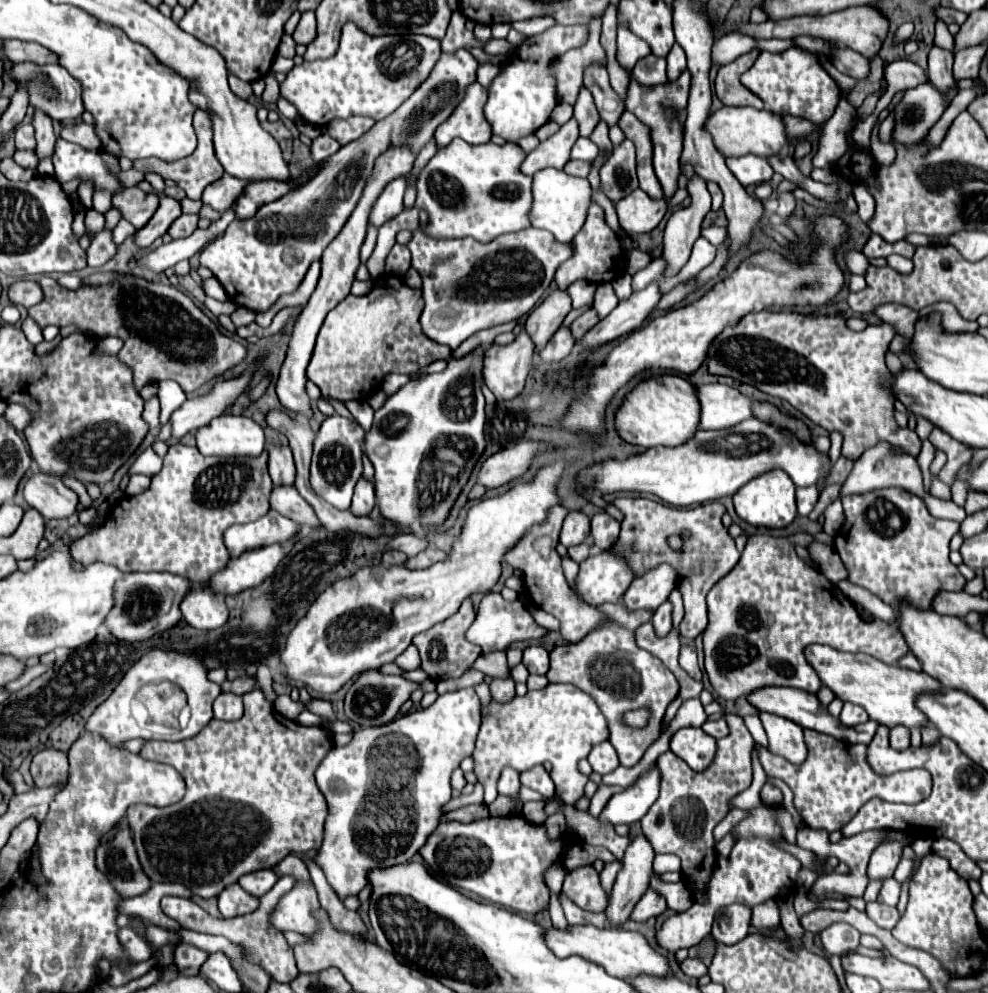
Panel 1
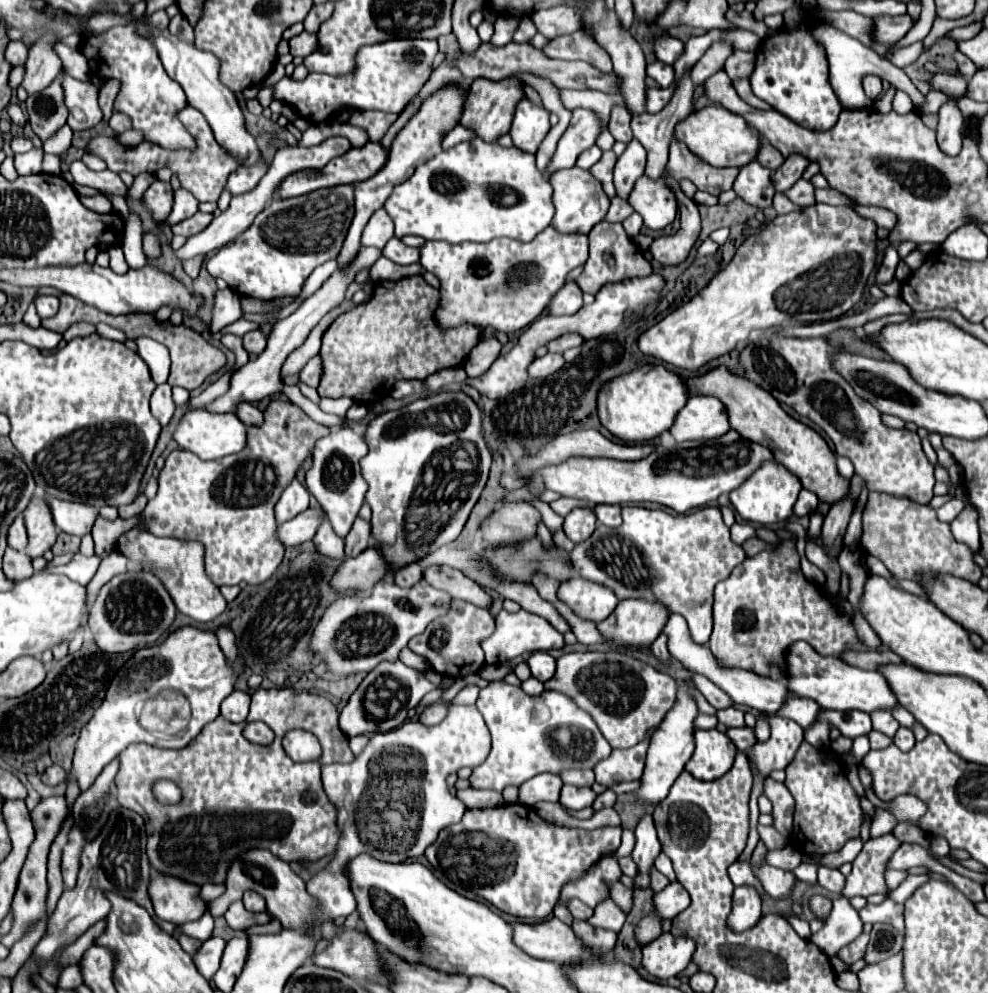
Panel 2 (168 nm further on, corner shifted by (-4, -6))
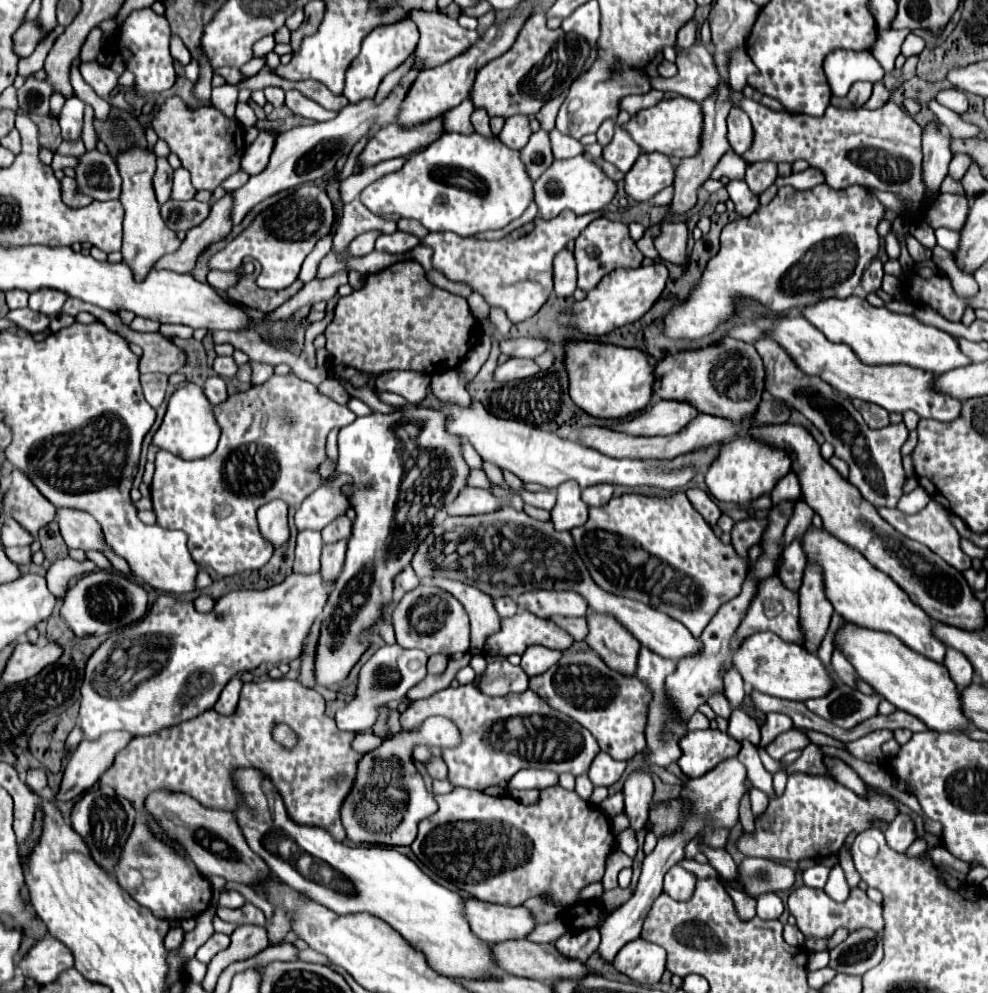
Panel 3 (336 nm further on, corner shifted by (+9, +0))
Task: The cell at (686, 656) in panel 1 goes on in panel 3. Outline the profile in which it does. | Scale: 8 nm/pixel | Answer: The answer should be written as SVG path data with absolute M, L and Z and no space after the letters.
M713 693L713 697L709 697L707 703L709 703L709 707L711 707L717 715L729 719L729 715L731 715L731 707L729 707L729 701L725 699L723 693Z

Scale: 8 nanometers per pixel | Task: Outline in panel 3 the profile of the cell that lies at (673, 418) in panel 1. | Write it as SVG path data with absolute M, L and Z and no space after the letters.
M569 341L565 365L569 371L569 395L591 417L625 419L647 409L653 399L653 365L639 349Z

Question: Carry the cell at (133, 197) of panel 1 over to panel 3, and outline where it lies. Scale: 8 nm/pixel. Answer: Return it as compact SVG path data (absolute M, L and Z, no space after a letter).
M157 159L157 171L153 175L153 189L155 189L155 197L157 197L157 201L161 205L165 201L169 201L169 195L171 195L171 177L173 177L173 169L169 167L167 159Z

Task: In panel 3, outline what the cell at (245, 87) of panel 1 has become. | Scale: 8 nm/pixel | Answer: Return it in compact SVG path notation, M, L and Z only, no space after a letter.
M237 103L237 111L235 111L235 117L239 123L243 123L245 127L251 127L257 123L257 117L253 113L253 109L247 105L247 103Z

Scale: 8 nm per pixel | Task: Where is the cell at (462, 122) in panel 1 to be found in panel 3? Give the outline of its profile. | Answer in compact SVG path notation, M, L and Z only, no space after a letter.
M533 13L521 27L513 47L477 71L471 101L475 109L485 109L489 117L537 113L545 101L561 95L573 83L581 73L589 51L591 47L587 41L577 35L563 33L561 29L547 29L545 13Z

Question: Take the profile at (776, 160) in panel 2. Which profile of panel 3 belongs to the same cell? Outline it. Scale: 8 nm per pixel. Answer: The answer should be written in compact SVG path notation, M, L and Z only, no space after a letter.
M731 109L727 117L727 139L733 149L737 149L739 155L743 155L753 145L753 127L749 117L741 109Z

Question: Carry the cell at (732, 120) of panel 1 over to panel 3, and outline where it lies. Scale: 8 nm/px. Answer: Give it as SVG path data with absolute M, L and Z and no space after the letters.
M685 97L663 99L657 105L639 111L635 117L629 119L625 129L637 141L643 151L657 151L665 153L671 159L693 157L699 153L701 137L703 137L703 109L697 101L689 101Z

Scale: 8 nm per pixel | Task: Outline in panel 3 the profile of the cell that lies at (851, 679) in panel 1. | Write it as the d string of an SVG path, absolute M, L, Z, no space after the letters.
M755 633L751 635L735 653L733 657L735 669L743 675L753 689L761 693L789 699L789 701L807 701L829 695L837 687L837 681L829 673L829 669L821 663L815 653L809 653L801 645L793 645L777 637L775 633Z

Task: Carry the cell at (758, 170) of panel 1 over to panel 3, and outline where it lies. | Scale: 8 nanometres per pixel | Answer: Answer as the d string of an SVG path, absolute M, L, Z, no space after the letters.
M733 179L727 185L729 197L735 203L735 209L741 217L751 215L759 207L759 195L755 195L751 189L747 189L745 179Z

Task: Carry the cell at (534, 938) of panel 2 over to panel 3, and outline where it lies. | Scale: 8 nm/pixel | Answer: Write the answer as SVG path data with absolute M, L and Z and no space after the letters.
M467 899L465 911L473 933L491 945L511 939L527 939L527 935L537 927L535 915L523 905L505 907Z

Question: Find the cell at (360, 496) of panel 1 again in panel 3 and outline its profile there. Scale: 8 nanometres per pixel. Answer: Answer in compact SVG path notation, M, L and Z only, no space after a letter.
M335 541L335 543L323 545L321 573L325 579L333 579L339 575L339 571L343 569L345 551L347 551L347 541Z

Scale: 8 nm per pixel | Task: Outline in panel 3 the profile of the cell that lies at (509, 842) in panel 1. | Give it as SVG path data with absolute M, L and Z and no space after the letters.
M559 785L543 789L543 801L535 805L523 805L509 795L489 797L463 787L455 787L447 795L437 795L437 803L439 811L419 823L419 835L411 845L415 857L453 887L489 903L523 905L529 897L551 893L559 903L573 905L585 885L603 879L605 859L615 845L609 819L601 809Z

